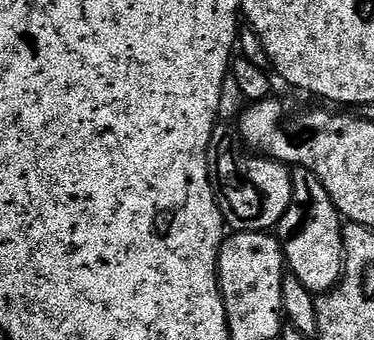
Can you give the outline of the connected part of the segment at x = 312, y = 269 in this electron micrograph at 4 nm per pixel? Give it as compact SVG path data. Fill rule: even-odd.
M295 169L292 200L276 227L289 273L315 296L329 294L342 278L342 228L344 219L328 196L324 184L312 172Z

